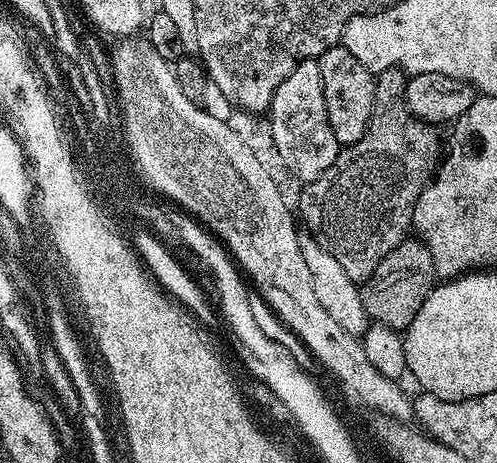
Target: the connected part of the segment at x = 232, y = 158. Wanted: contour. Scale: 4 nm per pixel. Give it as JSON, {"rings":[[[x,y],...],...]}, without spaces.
{"rings":[[[124,40],[120,47],[112,54],[112,78],[116,81],[116,94],[120,97],[120,114],[119,117],[128,123],[129,137],[132,139],[133,150],[136,151],[136,157],[140,159],[140,164],[144,171],[147,171],[148,178],[155,183],[153,191],[164,193],[166,197],[173,198],[177,202],[177,207],[183,208],[189,215],[195,216],[213,235],[220,240],[221,243],[230,251],[231,257],[238,263],[239,269],[245,275],[252,277],[252,282],[258,293],[265,299],[269,306],[272,307],[273,313],[303,342],[306,349],[313,355],[317,363],[321,367],[328,369],[346,389],[352,394],[357,394],[362,401],[368,406],[373,406],[377,411],[377,415],[385,418],[394,418],[398,422],[408,422],[413,417],[412,413],[412,398],[409,395],[404,395],[404,390],[400,387],[401,383],[394,378],[382,376],[382,372],[378,372],[378,368],[374,368],[374,364],[370,364],[370,359],[366,357],[361,339],[355,334],[345,332],[340,325],[330,317],[326,312],[326,308],[322,308],[322,304],[318,304],[318,296],[314,292],[314,284],[310,280],[310,268],[306,268],[306,260],[302,256],[302,248],[300,247],[301,231],[298,229],[297,219],[288,211],[288,202],[284,199],[282,191],[276,187],[276,182],[272,179],[272,174],[266,167],[260,163],[260,158],[244,143],[244,138],[236,130],[231,130],[233,127],[229,123],[222,120],[214,120],[214,116],[210,116],[210,112],[206,112],[199,105],[186,100],[185,93],[178,86],[178,80],[175,79],[173,67],[166,60],[162,60],[162,56],[158,56],[158,52],[154,52],[154,48],[146,40]]]}

